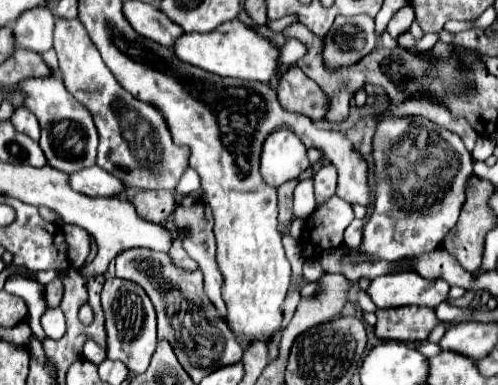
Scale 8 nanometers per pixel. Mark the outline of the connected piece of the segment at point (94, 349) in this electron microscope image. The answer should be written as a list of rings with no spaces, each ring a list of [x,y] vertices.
[[[87,340],[85,342],[85,350],[83,350],[83,356],[95,364],[99,364],[101,360],[105,360],[105,350],[95,342],[95,340]]]

